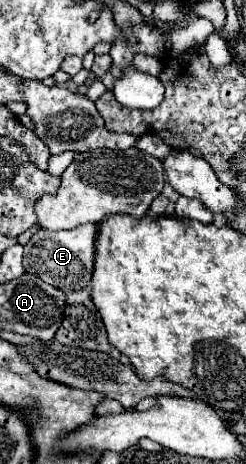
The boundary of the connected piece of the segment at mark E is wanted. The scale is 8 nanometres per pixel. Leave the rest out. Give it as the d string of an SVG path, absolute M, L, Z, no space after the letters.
M87 223L75 227L71 231L37 231L31 241L25 245L25 261L23 267L31 275L43 279L45 283L69 293L91 285L93 275L93 253L95 239L99 233L99 223Z

